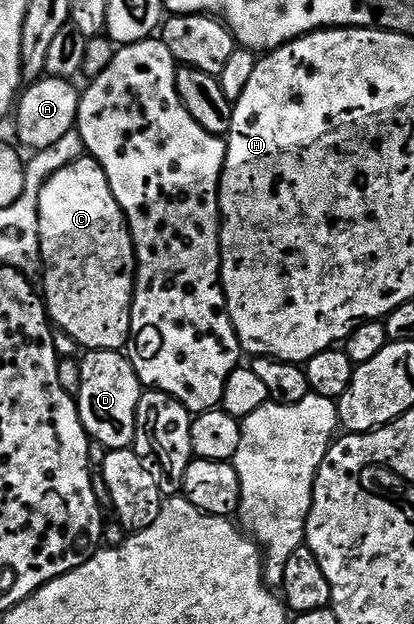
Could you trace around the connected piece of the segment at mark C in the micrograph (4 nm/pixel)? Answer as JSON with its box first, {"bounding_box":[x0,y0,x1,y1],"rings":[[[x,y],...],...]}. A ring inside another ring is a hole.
{"bounding_box":[38,157,135,351],"rings":[[[91,157],[76,159],[68,163],[59,173],[55,173],[45,183],[38,203],[39,241],[41,242],[41,257],[44,267],[43,302],[52,326],[62,336],[74,339],[85,351],[121,351],[130,342],[131,313],[133,312],[133,281],[135,278],[135,256],[133,254],[133,239],[129,236],[129,225],[125,214],[111,193],[111,185],[103,173],[103,169]]]}

